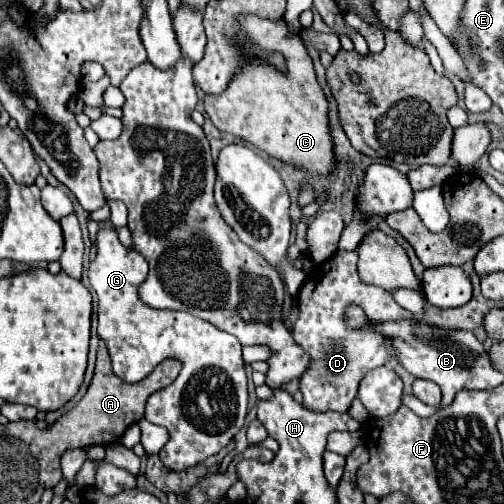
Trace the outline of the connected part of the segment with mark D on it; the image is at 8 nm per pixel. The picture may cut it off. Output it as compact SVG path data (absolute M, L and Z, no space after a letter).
M335 253L325 263L315 265L309 271L307 281L303 283L297 307L299 307L299 319L293 329L293 339L313 357L313 365L309 367L309 373L301 377L301 393L303 393L303 405L305 409L313 413L325 413L325 411L339 411L347 413L353 399L357 397L357 387L361 377L379 365L385 365L389 355L389 339L379 333L371 331L353 331L345 329L343 315L345 305L361 305L365 309L365 315L371 321L393 321L393 319L415 319L413 313L401 309L389 291L377 285L367 285L359 279L355 269L357 253Z

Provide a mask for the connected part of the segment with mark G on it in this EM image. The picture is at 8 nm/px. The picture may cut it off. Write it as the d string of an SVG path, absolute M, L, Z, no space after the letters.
M113 229L99 231L97 235L97 257L89 267L89 281L99 299L99 337L107 343L113 371L123 381L141 381L152 372L163 359L181 361L181 371L169 387L155 391L149 397L145 407L145 419L157 425L163 425L169 431L169 441L161 449L159 459L169 471L187 471L189 467L205 461L207 457L219 453L243 427L243 419L247 415L247 375L243 369L241 343L237 337L217 329L215 325L193 317L185 311L171 309L153 309L139 299L139 285L147 279L147 261L133 249L127 249L119 243L117 233Z

